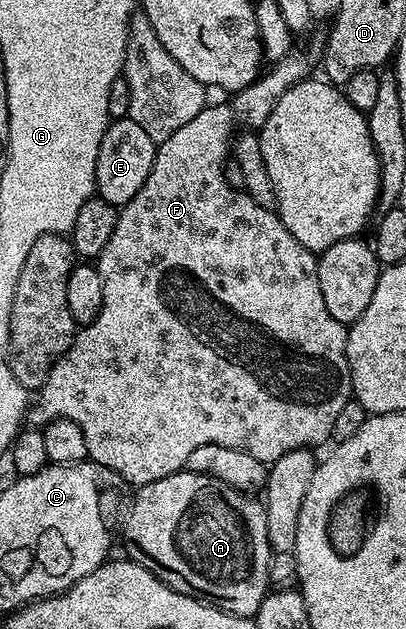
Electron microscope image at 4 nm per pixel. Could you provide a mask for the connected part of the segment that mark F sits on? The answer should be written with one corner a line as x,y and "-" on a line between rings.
318,44
308,49
292,47
279,61
274,62
260,76
254,85
238,90
228,101
219,101
216,105
207,103
203,110
193,119
180,127
169,139
157,145
153,167
149,171
149,179
119,209
117,227
113,227
113,236
105,243
105,251
97,258
97,268
101,275
101,283
105,287
105,299
101,303
101,315
91,325
84,325
78,330
73,343
67,348
67,354
49,371
49,379
37,391
36,399
29,409
29,421
32,426
42,427
48,421
64,417
73,419
77,427
85,435
85,447
90,460
99,465
109,467
117,476
122,477
128,486
148,485
157,479
165,479
169,475
180,472
186,466
189,454
196,447
220,445
233,447
237,451
245,451
245,455
253,455
253,459
270,463
281,459
289,451
316,447
322,441
332,440
333,422
341,407
352,400
351,368
347,362
348,326
337,323
329,311
325,311
325,299
321,295
321,283
317,283
316,254
306,249
281,223
278,212
258,206
244,190
234,190
226,182
225,171
232,152
233,138
240,131
258,131
263,128
265,119
277,107
281,95
289,91
297,83
308,80
312,76
311,68
321,61
321,49

